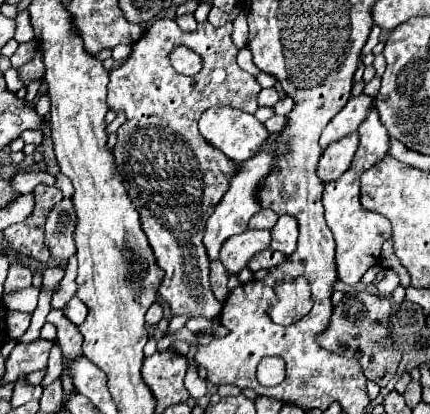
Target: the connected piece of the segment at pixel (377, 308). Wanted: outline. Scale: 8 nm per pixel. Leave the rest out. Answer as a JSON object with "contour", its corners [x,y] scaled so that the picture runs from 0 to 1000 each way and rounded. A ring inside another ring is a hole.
{"contour":[[[805,708],[795,727],[777,742],[767,785],[735,814],[740,833],[800,862],[828,862],[851,915],[879,925],[884,935],[898,935],[898,925],[916,911],[935,862],[921,833],[907,843],[888,843],[874,833],[874,824],[884,824],[907,800],[902,790],[907,746],[912,737],[902,717],[879,717],[865,708]]]}

